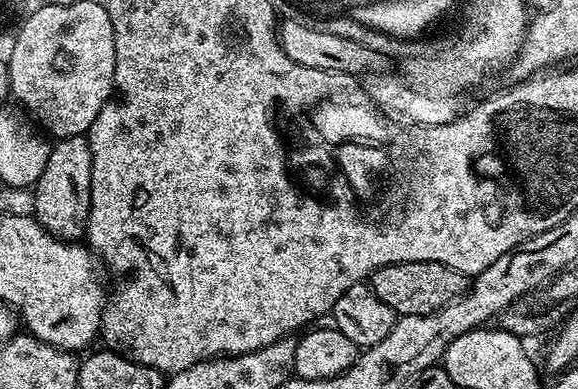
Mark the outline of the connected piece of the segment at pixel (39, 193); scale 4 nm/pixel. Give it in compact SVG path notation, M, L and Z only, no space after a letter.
M85 135L58 139L47 157L47 169L32 188L32 214L40 227L57 239L81 241L86 238L91 205L91 149Z

